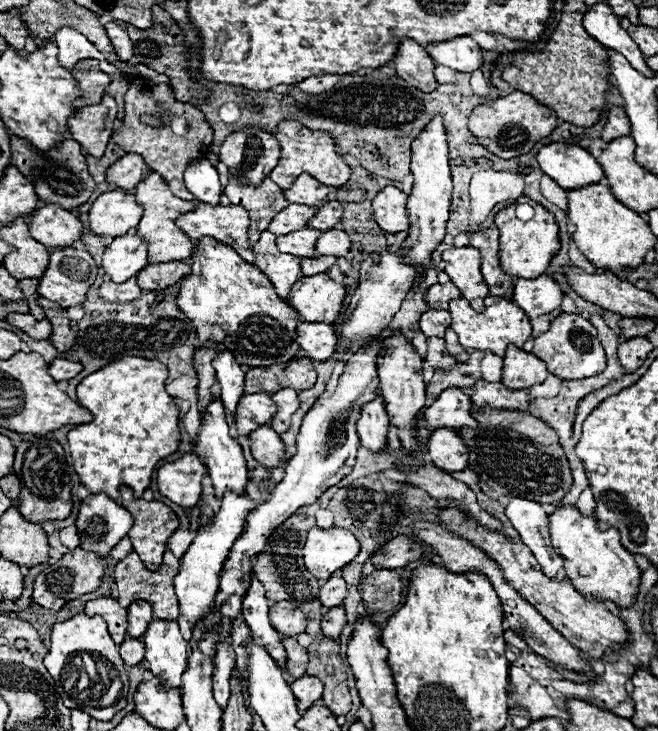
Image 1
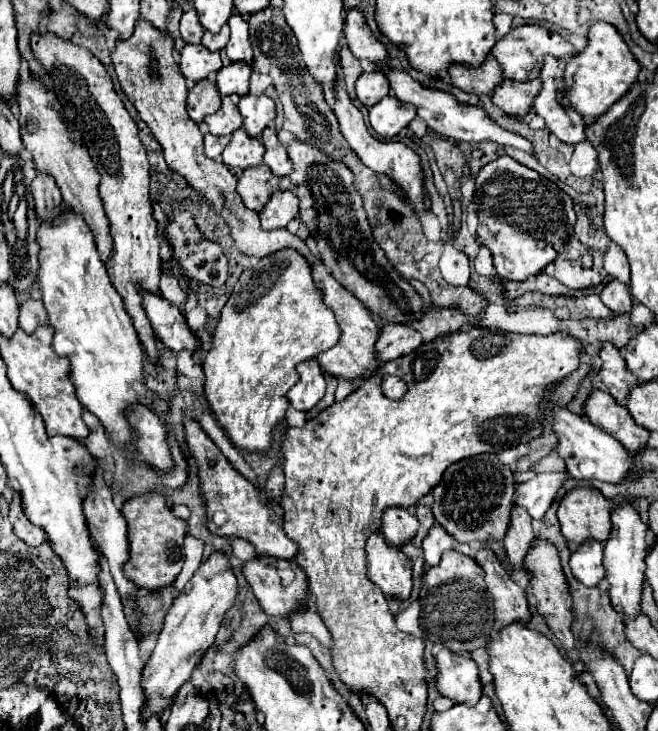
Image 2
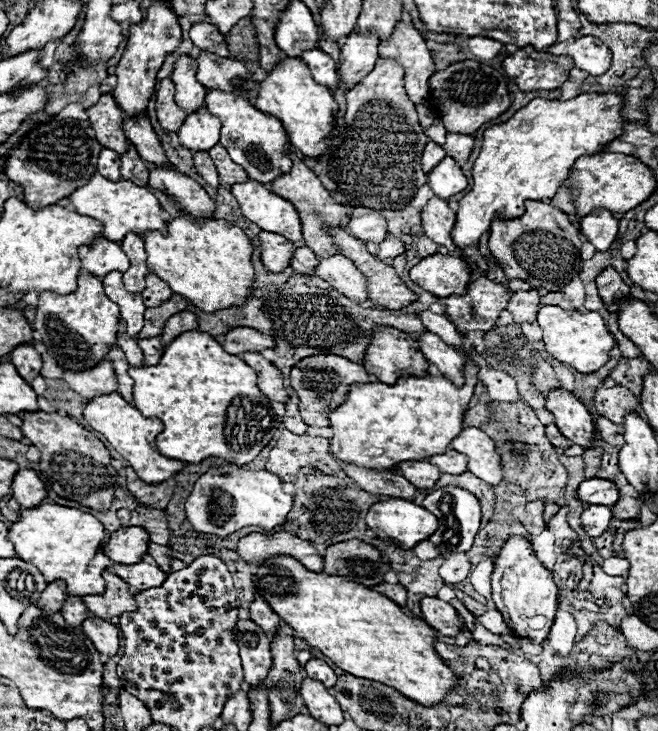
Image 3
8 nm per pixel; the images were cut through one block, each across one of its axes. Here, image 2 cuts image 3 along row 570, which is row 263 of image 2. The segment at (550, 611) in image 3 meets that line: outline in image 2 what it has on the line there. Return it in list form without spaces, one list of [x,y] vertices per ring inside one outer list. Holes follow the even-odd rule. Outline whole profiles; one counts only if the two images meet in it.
[[[500,156],[480,170],[476,178],[474,206],[480,218],[476,230],[478,238],[482,238],[484,246],[492,252],[498,276],[514,282],[524,282],[554,262],[558,252],[570,240],[576,224],[572,198],[558,188],[558,184],[520,166],[510,156]],[[532,242],[548,242],[548,246],[538,248],[532,246]]]

